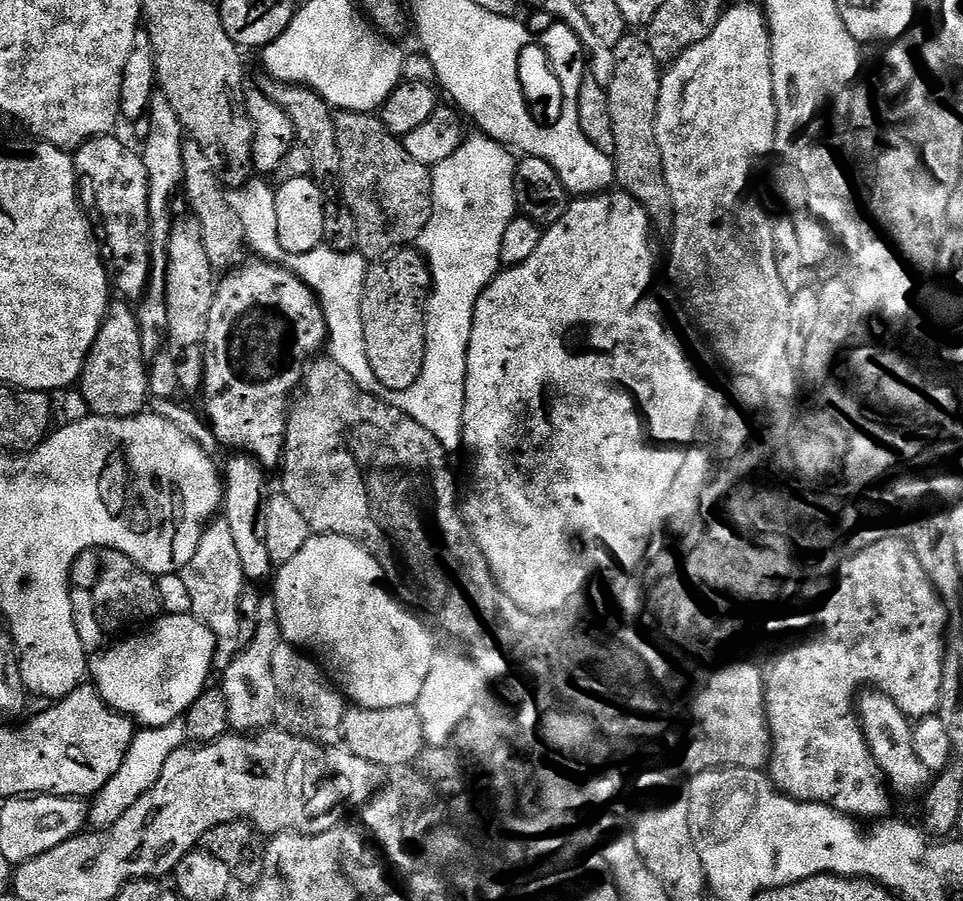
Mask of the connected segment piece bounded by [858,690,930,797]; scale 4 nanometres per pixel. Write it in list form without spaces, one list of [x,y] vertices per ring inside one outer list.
[[[864,690],[859,693],[858,715],[870,750],[880,769],[884,771],[884,779],[890,785],[891,791],[919,797],[930,784],[930,773],[914,750],[913,721],[902,710],[898,710],[896,703],[886,693],[879,690]]]

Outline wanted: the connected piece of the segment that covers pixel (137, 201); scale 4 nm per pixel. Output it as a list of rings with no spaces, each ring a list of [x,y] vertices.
[[[109,134],[106,136],[99,136],[93,140],[88,140],[80,148],[76,149],[74,153],[74,163],[76,166],[77,173],[81,177],[84,176],[88,179],[88,188],[92,191],[92,200],[96,203],[96,212],[100,215],[100,232],[104,235],[104,244],[102,240],[102,259],[105,268],[108,269],[108,278],[113,289],[116,288],[121,292],[124,297],[129,301],[136,302],[139,301],[140,297],[144,295],[144,290],[148,286],[148,273],[150,271],[150,265],[152,262],[152,239],[148,233],[148,199],[150,198],[150,182],[148,181],[148,175],[146,174],[146,166],[144,165],[144,157],[139,151],[136,152],[132,148],[127,148],[120,140],[115,140],[117,137],[115,135]]]

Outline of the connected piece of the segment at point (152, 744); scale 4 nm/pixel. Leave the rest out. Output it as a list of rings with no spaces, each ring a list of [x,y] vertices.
[[[183,719],[162,728],[144,728],[137,731],[126,758],[122,758],[122,766],[118,766],[118,774],[114,774],[114,778],[110,778],[110,782],[106,782],[103,790],[91,801],[91,827],[96,830],[107,830],[114,826],[114,822],[118,822],[118,818],[122,818],[122,814],[126,814],[126,810],[130,810],[130,806],[134,806],[138,798],[142,798],[142,794],[146,794],[146,790],[150,790],[154,782],[158,782],[162,766],[166,766],[166,758],[170,758],[174,750],[185,747],[185,744]]]

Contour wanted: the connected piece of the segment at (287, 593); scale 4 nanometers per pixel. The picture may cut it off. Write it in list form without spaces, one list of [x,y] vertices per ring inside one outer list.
[[[323,534],[312,535],[306,542],[306,546],[302,546],[302,550],[298,550],[298,554],[294,554],[294,558],[290,558],[290,562],[279,565],[274,576],[274,585],[276,584],[276,593],[274,593],[276,601],[275,619],[280,622],[280,635],[283,643],[290,644],[294,648],[319,658],[325,665],[328,663],[340,675],[341,681],[339,680],[339,683],[342,685],[343,691],[351,699],[353,696],[356,699],[355,703],[361,708],[389,708],[403,704],[416,704],[423,697],[426,680],[430,678],[430,670],[438,655],[438,647],[436,648],[435,642],[432,641],[431,630],[384,585],[384,580],[386,581],[384,569],[369,554],[363,544],[355,544],[354,541],[345,536],[326,536]]]

